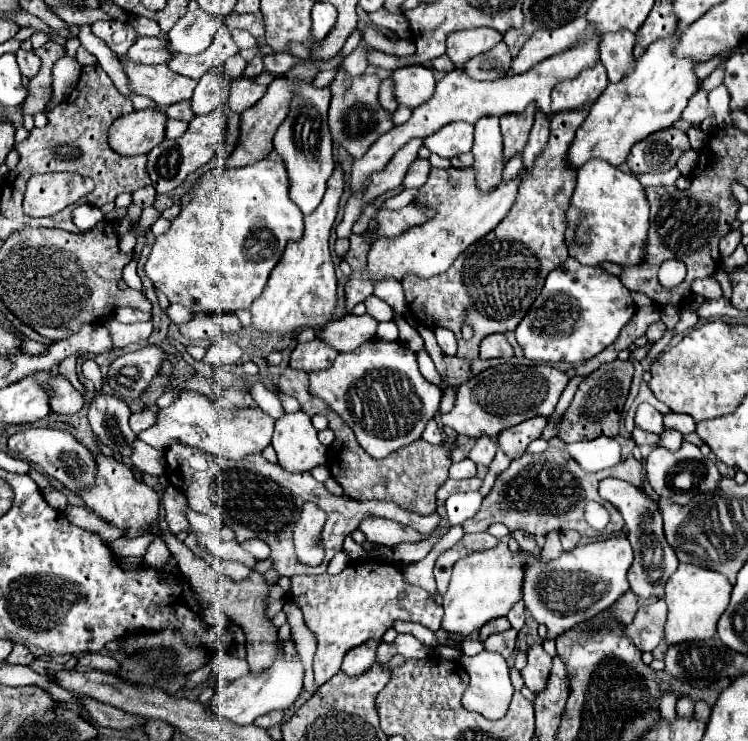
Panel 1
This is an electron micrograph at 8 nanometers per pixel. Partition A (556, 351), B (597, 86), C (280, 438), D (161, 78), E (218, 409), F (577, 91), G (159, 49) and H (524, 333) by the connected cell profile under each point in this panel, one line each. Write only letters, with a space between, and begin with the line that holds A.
A H
B F
C
D
E
G

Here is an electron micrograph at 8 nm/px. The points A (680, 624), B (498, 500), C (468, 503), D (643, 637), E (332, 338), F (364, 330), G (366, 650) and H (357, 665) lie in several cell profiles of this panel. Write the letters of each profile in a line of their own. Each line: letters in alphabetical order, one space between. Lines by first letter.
A
B
C
D
E F
G H

